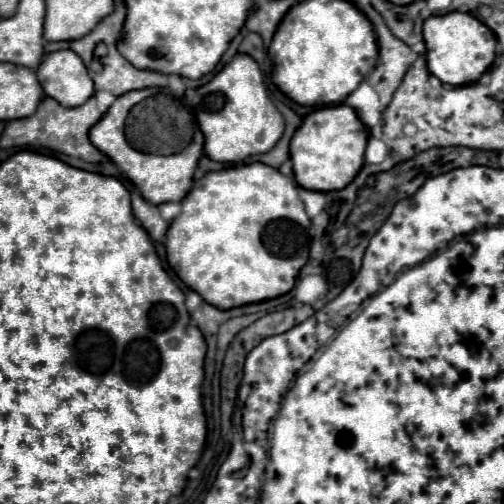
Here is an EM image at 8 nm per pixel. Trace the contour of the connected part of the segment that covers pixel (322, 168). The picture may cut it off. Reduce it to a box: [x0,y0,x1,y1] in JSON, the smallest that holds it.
[291,103,367,191]

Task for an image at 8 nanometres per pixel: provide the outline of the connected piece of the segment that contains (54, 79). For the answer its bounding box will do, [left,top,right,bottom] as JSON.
[37,51,95,107]

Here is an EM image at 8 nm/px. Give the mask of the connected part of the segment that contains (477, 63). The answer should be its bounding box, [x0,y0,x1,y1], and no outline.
[423,11,495,85]

